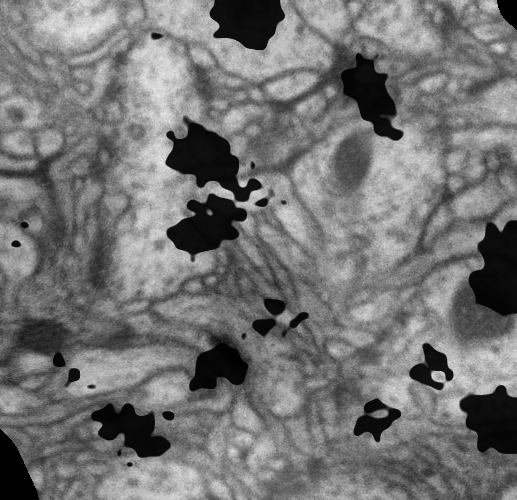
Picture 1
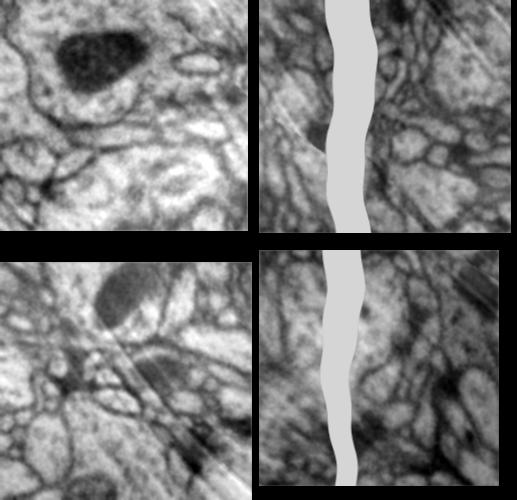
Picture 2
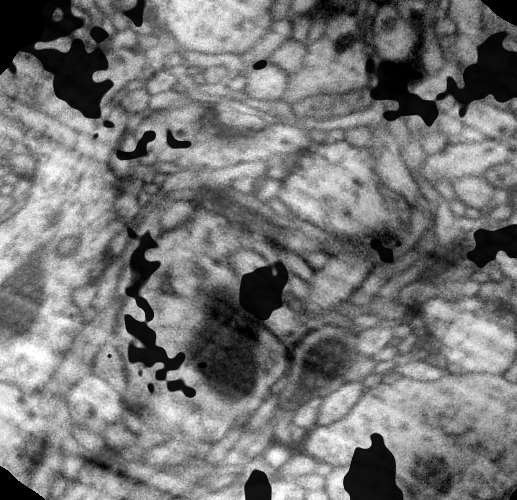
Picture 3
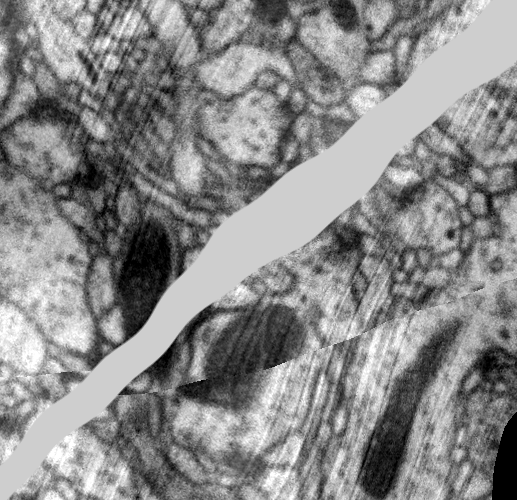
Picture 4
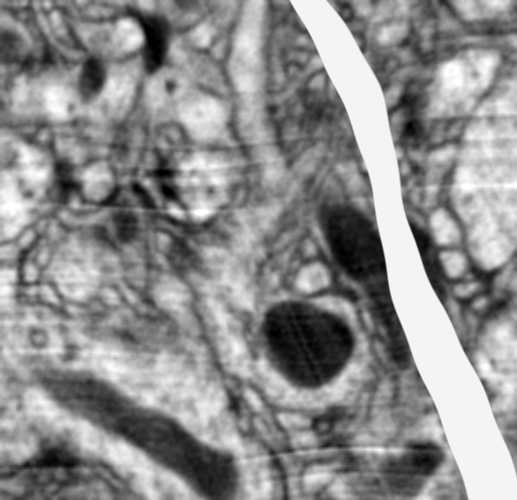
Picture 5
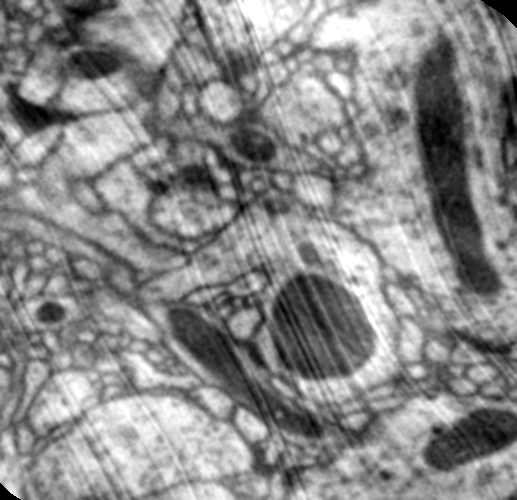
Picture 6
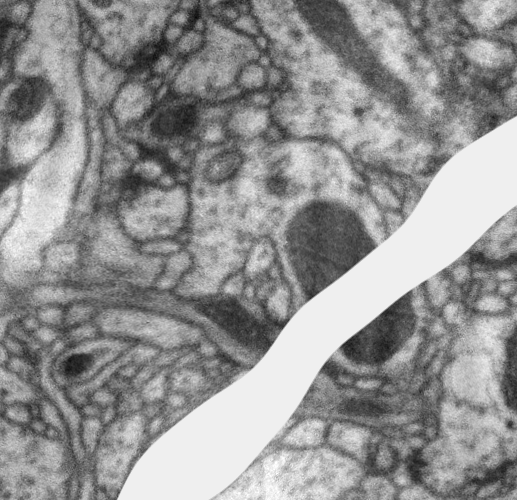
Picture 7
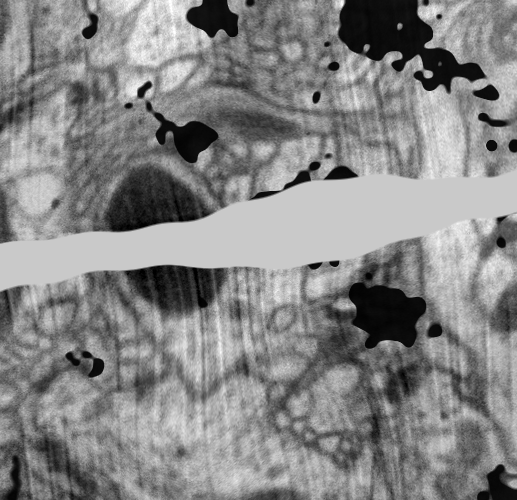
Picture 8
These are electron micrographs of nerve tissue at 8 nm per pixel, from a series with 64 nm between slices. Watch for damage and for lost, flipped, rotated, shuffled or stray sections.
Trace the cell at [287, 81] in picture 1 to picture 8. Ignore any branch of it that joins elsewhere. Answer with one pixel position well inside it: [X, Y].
[172, 77]

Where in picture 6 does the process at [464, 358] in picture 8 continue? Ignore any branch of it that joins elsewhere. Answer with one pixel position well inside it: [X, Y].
[197, 69]

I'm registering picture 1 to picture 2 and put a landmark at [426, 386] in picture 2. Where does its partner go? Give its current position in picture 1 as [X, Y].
[71, 232]

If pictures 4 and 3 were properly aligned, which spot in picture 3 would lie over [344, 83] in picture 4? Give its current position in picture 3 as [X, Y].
[302, 91]

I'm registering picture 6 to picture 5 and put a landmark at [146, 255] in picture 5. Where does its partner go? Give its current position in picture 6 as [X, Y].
[282, 170]

